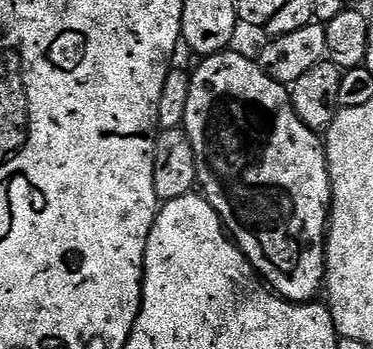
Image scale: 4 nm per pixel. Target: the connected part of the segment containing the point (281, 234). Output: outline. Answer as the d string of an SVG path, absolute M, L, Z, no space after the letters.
M235 50L217 52L215 56L205 57L198 69L193 69L188 90L188 110L186 111L186 133L190 136L192 150L196 154L196 170L201 195L213 206L222 219L222 223L231 240L246 256L246 261L254 267L259 277L277 295L294 304L304 304L315 299L314 296L323 291L326 279L326 234L330 219L330 168L326 165L326 146L323 137L315 129L310 128L298 117L296 110L290 105L289 87L273 80L258 64L257 59L241 56Z

